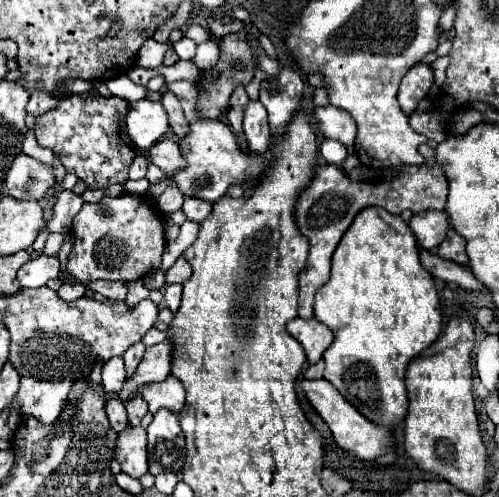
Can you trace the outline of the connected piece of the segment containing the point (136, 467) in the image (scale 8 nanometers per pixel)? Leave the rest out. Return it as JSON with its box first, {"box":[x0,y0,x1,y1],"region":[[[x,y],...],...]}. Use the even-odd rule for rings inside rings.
{"box":[115,427,149,479],"region":[[[127,427],[119,433],[115,459],[121,463],[123,473],[139,479],[149,471],[147,463],[147,433],[143,427]]]}

